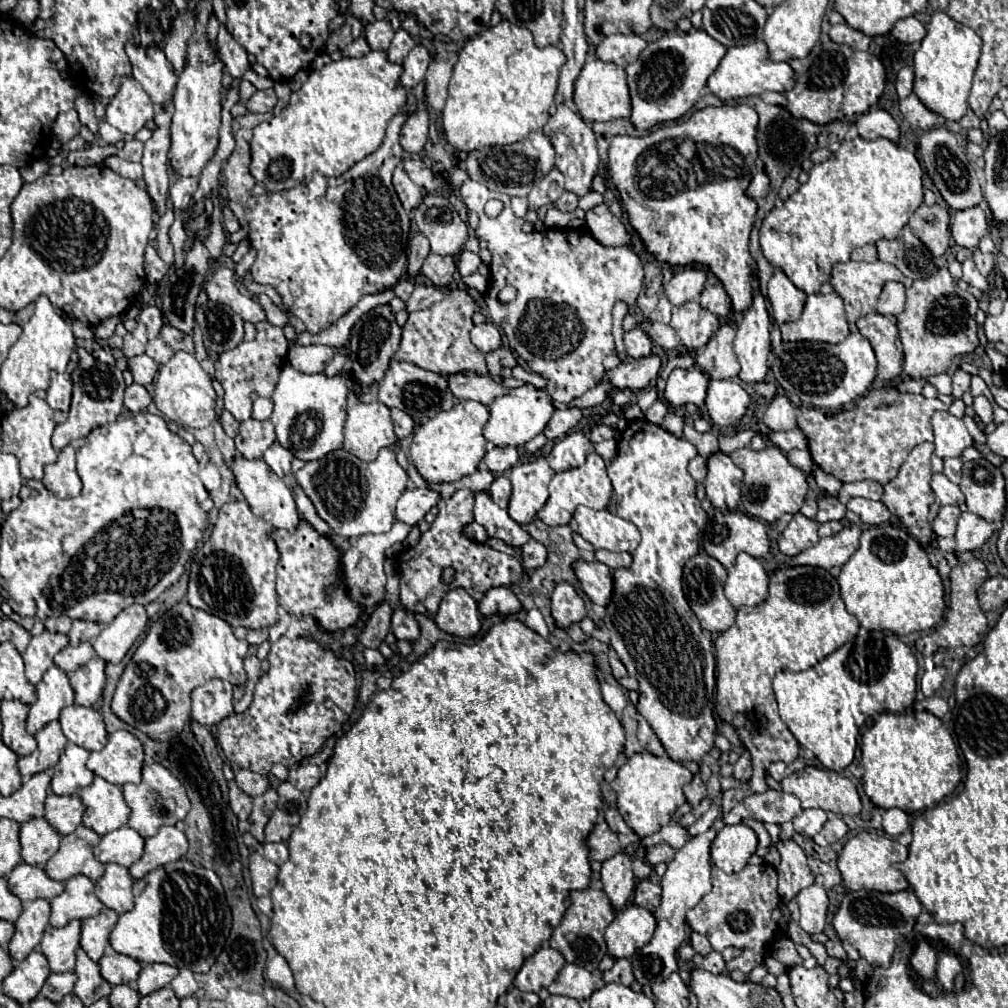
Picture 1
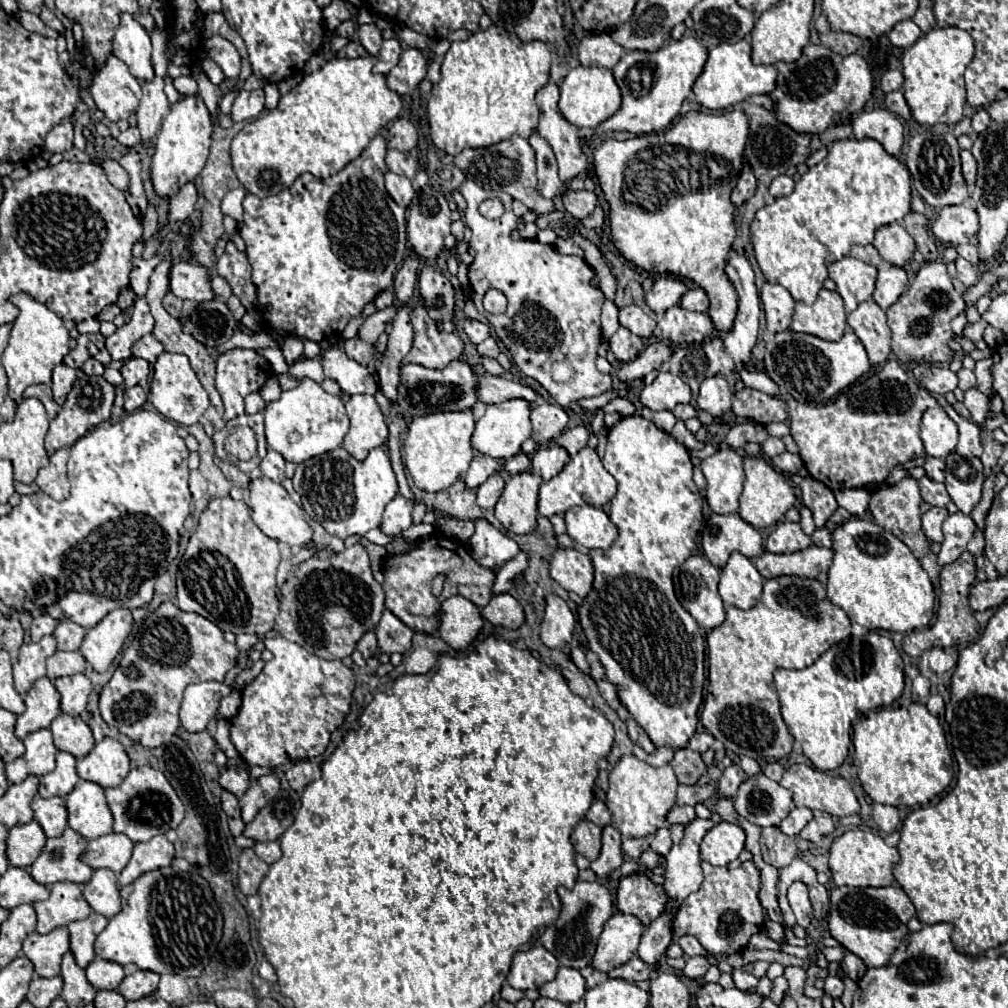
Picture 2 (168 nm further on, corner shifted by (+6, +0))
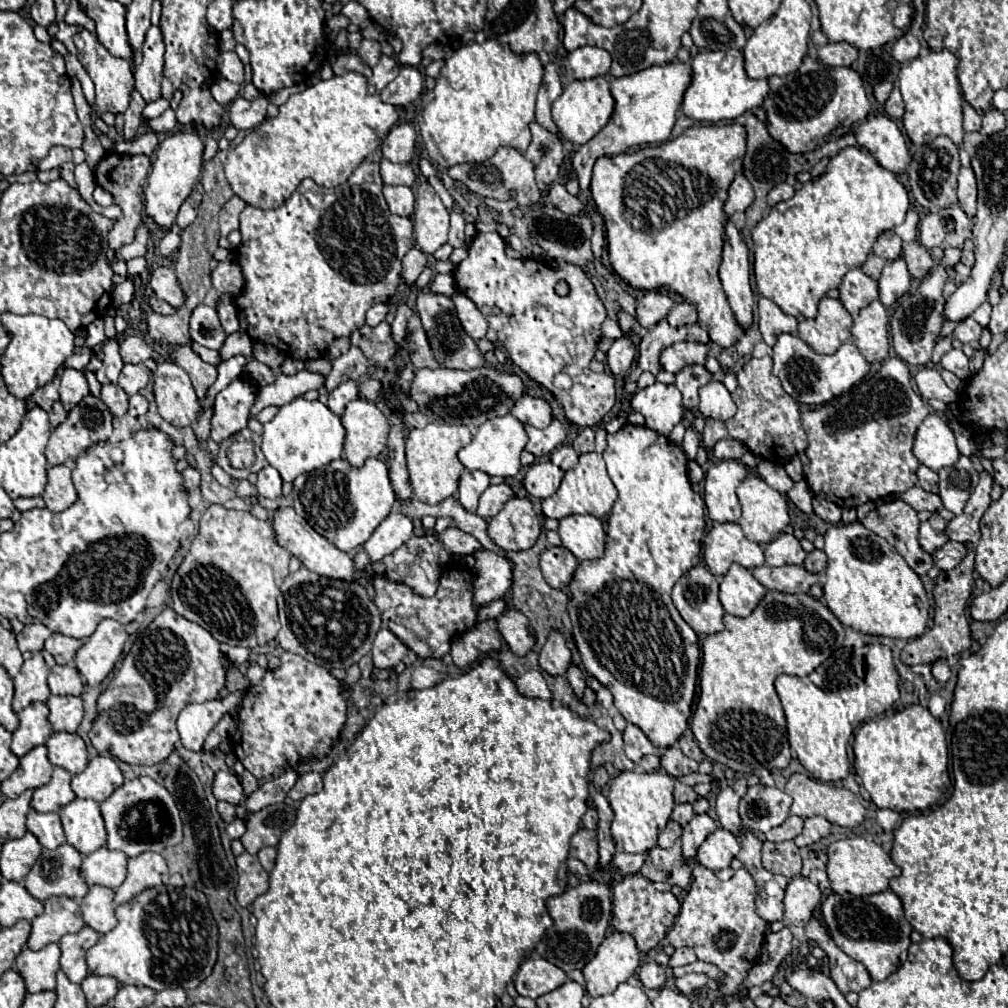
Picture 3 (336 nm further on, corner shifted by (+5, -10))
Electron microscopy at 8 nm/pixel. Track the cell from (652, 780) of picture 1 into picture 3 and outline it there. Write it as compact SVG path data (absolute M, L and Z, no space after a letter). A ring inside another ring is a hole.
M622 771L612 779L608 801L614 811L612 837L618 851L644 853L656 847L658 833L666 827L670 813L674 809L674 779L664 771L642 773L642 771Z

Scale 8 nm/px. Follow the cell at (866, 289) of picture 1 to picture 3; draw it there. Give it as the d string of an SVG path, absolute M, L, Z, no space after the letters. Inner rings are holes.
M856 267L844 275L838 291L840 291L842 305L848 309L852 317L856 317L860 309L868 307L872 301L878 299L878 281L864 275Z

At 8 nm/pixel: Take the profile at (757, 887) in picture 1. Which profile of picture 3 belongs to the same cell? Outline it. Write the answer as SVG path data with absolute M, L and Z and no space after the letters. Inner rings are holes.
M696 865L692 869L692 885L686 897L682 899L680 913L668 931L668 941L672 947L692 947L696 957L706 963L714 963L726 973L726 979L720 983L722 995L742 995L740 989L744 977L752 969L758 949L764 941L766 921L756 913L756 885L752 875L742 867L734 873L732 879L720 881L710 869Z

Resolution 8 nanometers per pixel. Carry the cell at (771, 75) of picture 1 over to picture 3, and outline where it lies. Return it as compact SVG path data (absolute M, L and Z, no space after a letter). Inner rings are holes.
M738 49L730 51L700 51L692 57L692 83L684 93L682 113L698 121L730 121L740 117L744 111L760 107L768 95L766 79L750 79L744 71L744 55Z

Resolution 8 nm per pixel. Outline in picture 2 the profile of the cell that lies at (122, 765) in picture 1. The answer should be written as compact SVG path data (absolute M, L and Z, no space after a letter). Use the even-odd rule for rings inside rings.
M105 737L91 749L89 755L77 761L77 775L101 785L103 789L121 785L129 769L129 757L123 745L111 737Z

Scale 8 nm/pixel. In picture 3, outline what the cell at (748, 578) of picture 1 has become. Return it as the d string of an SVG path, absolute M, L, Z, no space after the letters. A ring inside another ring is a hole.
M734 563L722 579L722 607L736 617L748 617L760 599L766 595L766 587L760 585L752 571Z

